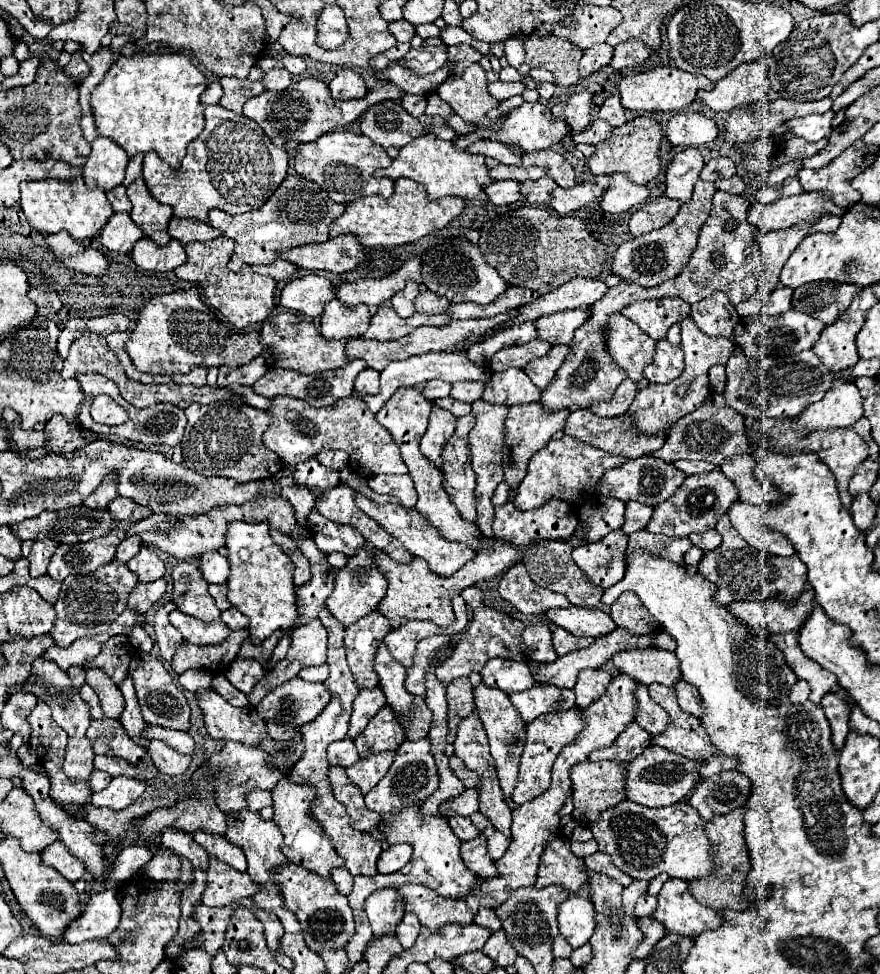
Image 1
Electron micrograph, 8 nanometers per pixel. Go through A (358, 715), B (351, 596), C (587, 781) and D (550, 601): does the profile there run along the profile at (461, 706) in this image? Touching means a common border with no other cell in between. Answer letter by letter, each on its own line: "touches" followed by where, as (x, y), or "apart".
A: apart
B: apart
C: apart
D: apart

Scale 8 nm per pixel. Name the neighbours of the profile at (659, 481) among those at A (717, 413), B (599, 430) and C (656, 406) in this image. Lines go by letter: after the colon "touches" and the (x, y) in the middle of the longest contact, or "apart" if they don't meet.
A: touches (662, 459)
B: touches (639, 457)
C: apart

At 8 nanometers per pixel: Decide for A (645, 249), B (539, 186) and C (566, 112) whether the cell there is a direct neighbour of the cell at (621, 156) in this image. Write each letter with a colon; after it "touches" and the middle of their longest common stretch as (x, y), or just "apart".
A: apart
B: apart
C: apart

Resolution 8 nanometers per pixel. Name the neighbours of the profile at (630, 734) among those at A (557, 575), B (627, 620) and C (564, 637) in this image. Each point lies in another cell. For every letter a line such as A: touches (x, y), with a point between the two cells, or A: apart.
A: apart
B: apart
C: apart

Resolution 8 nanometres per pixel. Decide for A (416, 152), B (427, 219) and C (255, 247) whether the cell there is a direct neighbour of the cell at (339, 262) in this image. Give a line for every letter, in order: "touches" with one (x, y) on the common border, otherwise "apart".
A: apart
B: touches (349, 234)
C: touches (303, 245)

